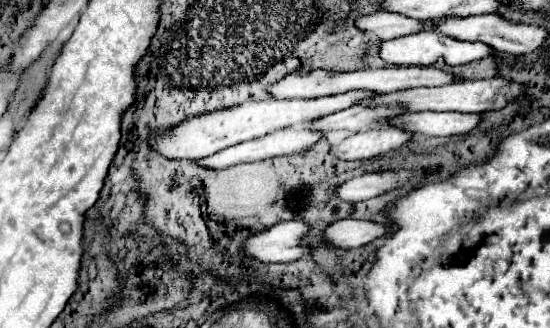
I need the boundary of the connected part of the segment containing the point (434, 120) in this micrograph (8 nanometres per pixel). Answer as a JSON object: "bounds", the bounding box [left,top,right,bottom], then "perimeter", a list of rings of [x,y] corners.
{"bounds":[386,112,480,136],"perimeter":[[[404,112],[386,124],[422,136],[460,136],[474,130],[480,118],[480,114],[462,112]]]}

